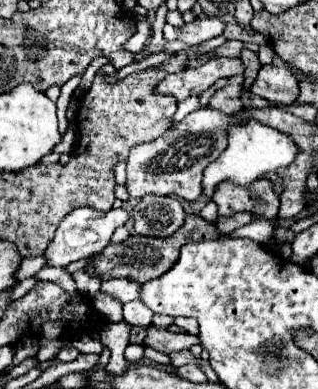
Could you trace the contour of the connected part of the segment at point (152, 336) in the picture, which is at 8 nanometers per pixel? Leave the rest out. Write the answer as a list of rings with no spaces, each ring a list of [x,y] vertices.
[[[150,325],[146,331],[144,345],[154,347],[162,353],[170,353],[170,351],[178,351],[178,349],[190,349],[194,345],[194,341],[200,341],[200,339],[190,333],[174,333],[174,331],[156,329]]]

